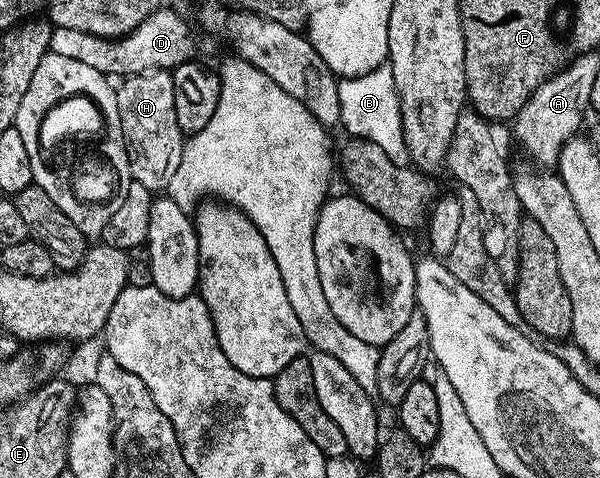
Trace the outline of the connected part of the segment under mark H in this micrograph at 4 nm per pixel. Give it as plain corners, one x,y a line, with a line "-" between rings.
171,70
145,71
144,74
124,77
118,83
115,95
132,179
145,184
149,191
166,191
169,180
173,180
173,175
177,173
177,167
181,164
181,152
185,141
181,124
177,124

